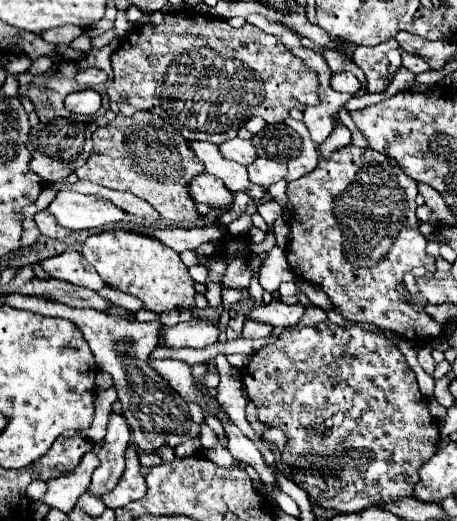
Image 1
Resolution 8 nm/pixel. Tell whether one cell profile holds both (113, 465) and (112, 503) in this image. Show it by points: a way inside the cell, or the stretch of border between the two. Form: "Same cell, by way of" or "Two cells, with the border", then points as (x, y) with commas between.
Two cells, with the border (101, 496), (109, 493), (119, 483), (119, 479), (123, 476), (126, 467), (125, 453), (129, 448)

